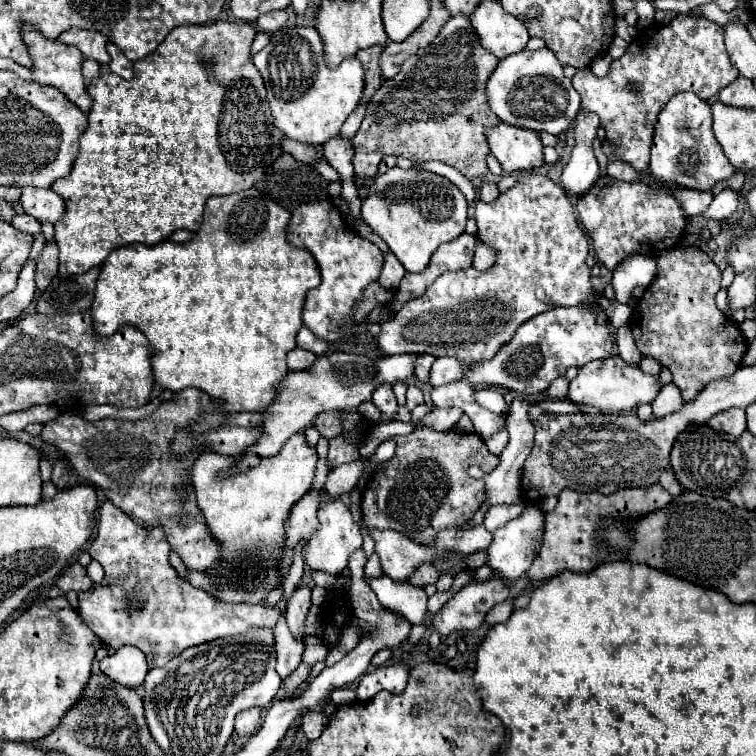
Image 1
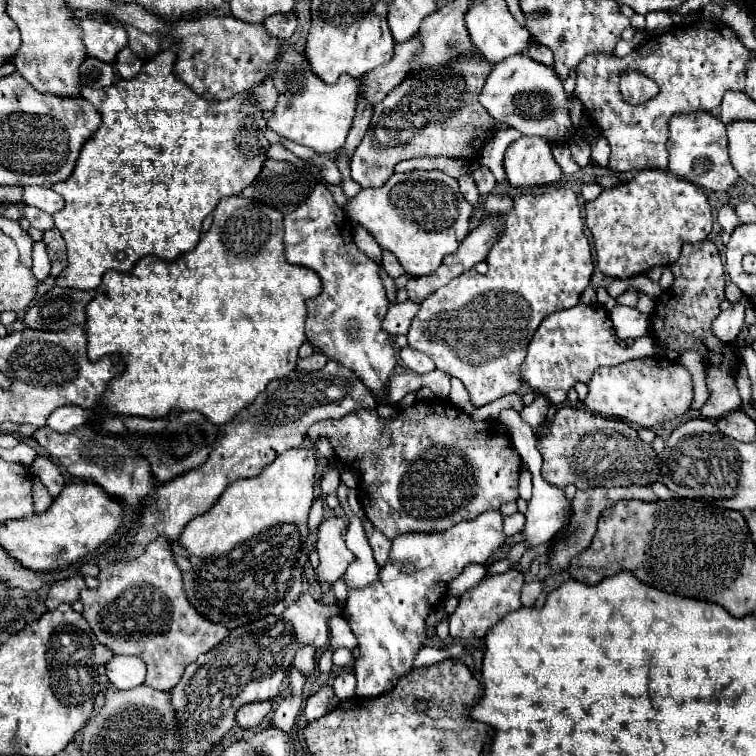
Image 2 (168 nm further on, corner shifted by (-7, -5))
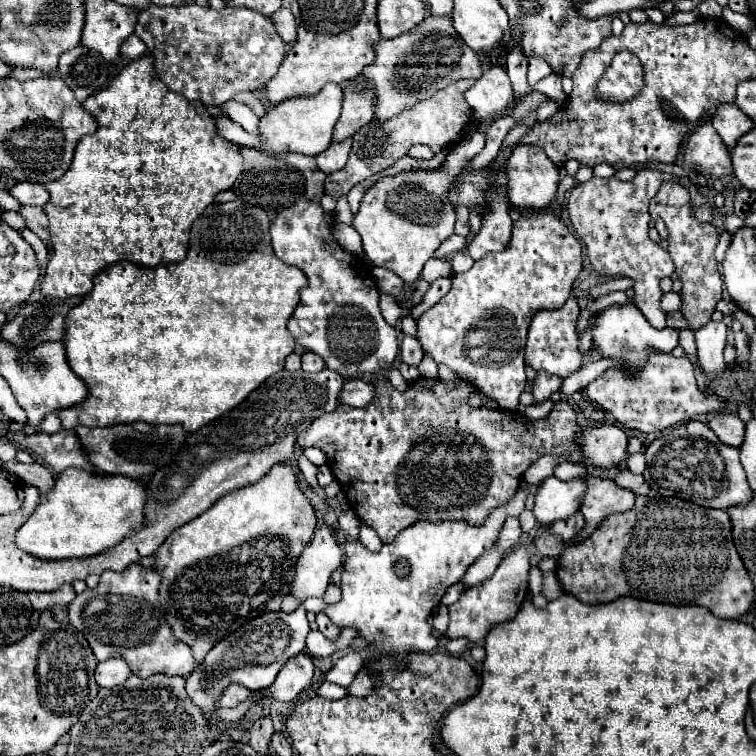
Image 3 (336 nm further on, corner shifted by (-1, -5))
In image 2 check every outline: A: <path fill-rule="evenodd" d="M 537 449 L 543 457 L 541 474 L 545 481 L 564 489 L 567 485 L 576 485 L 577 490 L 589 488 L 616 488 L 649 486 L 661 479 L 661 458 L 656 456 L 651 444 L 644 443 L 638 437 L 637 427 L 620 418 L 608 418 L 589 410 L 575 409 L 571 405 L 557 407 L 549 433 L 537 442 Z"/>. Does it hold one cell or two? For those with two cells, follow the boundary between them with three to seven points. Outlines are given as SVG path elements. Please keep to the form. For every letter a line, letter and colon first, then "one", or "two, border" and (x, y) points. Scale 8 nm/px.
A: one

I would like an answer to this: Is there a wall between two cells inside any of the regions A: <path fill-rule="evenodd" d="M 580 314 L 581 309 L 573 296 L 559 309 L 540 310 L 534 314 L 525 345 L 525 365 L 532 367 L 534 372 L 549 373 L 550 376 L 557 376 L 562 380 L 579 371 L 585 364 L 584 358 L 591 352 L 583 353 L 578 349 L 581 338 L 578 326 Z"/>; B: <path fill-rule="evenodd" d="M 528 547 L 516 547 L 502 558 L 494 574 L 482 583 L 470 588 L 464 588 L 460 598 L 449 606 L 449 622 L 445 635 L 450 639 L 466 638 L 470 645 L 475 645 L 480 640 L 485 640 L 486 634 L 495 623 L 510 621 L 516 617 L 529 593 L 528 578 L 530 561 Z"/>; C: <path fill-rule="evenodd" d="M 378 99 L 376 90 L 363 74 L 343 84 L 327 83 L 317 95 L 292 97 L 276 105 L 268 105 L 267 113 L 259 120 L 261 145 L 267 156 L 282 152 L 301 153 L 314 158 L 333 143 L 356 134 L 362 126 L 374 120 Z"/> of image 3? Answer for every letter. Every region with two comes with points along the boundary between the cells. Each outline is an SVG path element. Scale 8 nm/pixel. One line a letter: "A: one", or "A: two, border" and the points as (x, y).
A: one
B: one
C: two, border (341, 84), (342, 103), (339, 117), (335, 122), (332, 133), (333, 140)

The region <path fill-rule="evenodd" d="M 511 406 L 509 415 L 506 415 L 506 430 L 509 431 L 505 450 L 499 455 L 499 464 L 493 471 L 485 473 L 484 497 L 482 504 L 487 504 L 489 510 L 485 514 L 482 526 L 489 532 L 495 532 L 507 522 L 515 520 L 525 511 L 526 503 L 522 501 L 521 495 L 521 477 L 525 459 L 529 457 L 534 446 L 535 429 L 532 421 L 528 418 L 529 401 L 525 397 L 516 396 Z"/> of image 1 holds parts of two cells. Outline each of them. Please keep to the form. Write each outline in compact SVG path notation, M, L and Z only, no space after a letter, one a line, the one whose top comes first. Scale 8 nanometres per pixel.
M516 396L511 406L509 415L506 415L506 430L509 431L505 450L499 455L499 464L493 471L485 473L484 497L482 504L487 506L513 505L522 502L521 477L525 459L529 457L534 446L535 429L532 421L528 418L529 401L525 397Z
M524 501L513 505L490 506L485 514L482 526L489 532L495 532L507 522L515 520L521 513L525 511L526 503Z

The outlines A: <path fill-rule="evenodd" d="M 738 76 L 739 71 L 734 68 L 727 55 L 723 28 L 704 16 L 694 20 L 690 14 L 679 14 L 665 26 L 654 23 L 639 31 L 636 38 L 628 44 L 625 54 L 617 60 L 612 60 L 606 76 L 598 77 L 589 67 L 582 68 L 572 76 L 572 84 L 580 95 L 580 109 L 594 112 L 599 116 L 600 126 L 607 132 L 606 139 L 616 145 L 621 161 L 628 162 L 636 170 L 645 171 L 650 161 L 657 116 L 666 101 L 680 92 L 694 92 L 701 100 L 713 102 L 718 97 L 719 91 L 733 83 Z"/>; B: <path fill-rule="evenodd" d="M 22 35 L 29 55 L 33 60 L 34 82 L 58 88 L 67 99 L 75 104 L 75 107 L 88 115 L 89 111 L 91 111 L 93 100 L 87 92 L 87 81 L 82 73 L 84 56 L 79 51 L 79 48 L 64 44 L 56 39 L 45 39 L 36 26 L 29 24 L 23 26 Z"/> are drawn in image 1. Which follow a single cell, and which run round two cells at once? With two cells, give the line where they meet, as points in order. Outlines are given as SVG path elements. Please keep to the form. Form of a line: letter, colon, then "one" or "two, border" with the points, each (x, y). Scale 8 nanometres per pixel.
A: one
B: one

